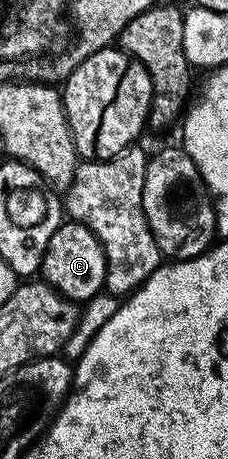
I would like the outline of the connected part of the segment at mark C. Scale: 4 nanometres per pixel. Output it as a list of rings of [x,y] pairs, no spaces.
[[[65,220],[53,232],[53,240],[49,240],[49,248],[43,257],[43,268],[41,271],[42,281],[47,282],[58,294],[63,294],[70,302],[84,304],[90,298],[95,298],[107,285],[107,261],[105,252],[85,228],[85,224]]]

